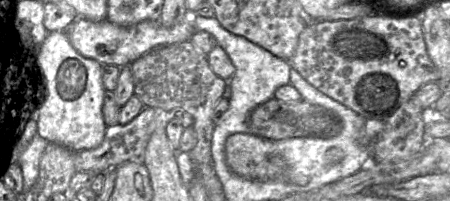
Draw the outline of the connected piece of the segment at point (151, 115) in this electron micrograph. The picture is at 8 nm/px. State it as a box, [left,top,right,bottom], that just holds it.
[75,107,171,173]

